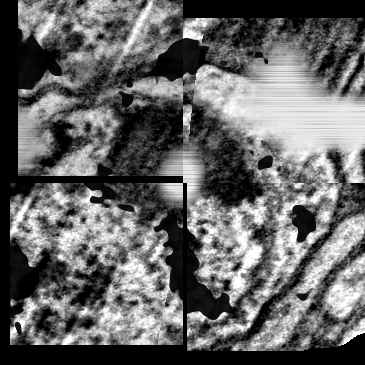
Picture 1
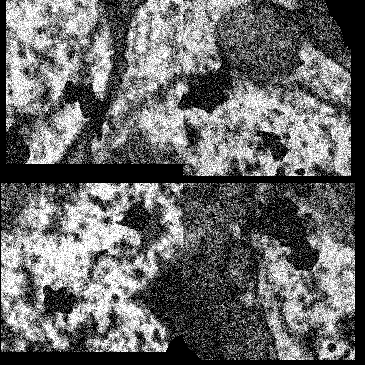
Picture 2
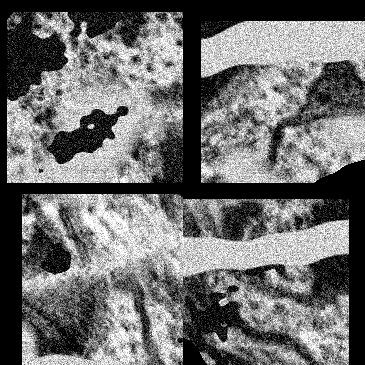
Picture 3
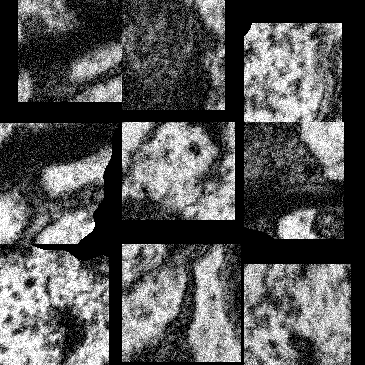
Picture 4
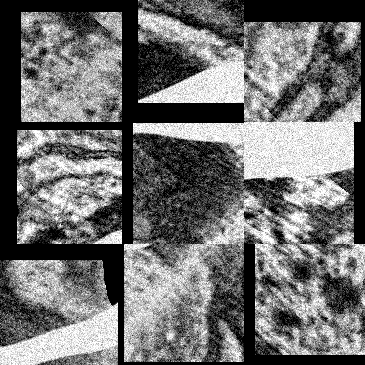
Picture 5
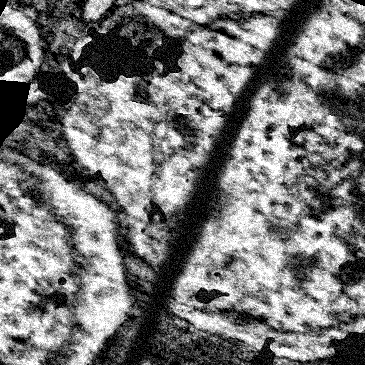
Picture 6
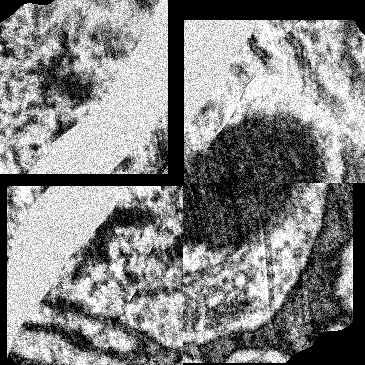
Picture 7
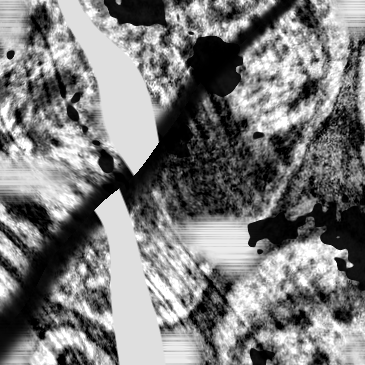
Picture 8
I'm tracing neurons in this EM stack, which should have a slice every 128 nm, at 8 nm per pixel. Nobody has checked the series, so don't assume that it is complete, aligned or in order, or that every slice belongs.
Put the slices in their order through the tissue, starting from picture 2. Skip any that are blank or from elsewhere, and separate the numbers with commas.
2, 6, 8, 7, 5, 1, 4, 3

